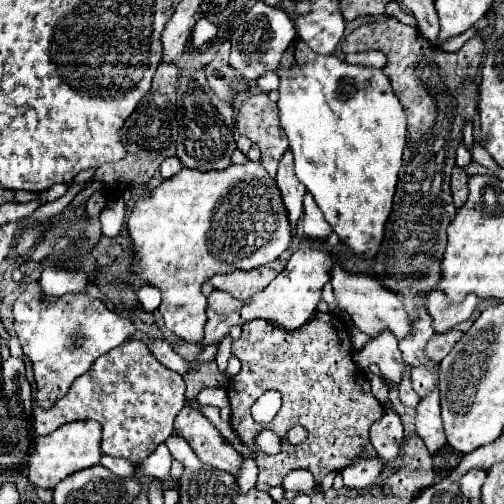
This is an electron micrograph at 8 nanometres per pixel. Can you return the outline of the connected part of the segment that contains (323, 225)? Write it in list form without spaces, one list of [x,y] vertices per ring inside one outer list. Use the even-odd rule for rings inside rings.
[[[310,193],[304,195],[304,235],[310,239],[326,239],[332,233],[332,227],[326,223],[322,211],[318,209]]]

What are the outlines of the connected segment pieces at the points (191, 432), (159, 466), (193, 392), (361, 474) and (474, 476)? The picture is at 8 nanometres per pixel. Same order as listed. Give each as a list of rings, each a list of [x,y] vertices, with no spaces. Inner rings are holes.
[[[184,405],[184,409],[176,415],[174,431],[188,441],[200,461],[232,475],[238,471],[240,453],[224,441],[218,429],[198,409]]]
[[[160,445],[154,453],[150,453],[138,467],[138,475],[146,475],[146,477],[156,477],[156,479],[164,479],[170,481],[170,489],[180,489],[178,481],[172,481],[170,477],[170,468],[172,463],[172,455],[168,451],[166,445]]]
[[[214,361],[192,367],[184,375],[184,383],[186,383],[186,399],[194,399],[204,387],[220,387],[220,385],[224,385],[222,375],[220,375]]]
[[[364,459],[364,461],[358,461],[350,467],[346,467],[342,471],[342,477],[344,477],[344,487],[348,489],[364,489],[364,487],[370,487],[378,475],[382,473],[384,469],[384,463],[378,461],[378,459]]]
[[[472,469],[460,479],[460,491],[468,501],[480,499],[480,487],[486,479],[486,469]]]

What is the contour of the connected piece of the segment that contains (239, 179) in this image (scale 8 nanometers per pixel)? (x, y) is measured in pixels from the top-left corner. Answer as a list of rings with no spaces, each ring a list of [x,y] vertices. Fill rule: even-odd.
[[[248,159],[246,163],[242,163],[242,165],[234,165],[234,163],[232,163],[228,169],[208,171],[208,173],[184,167],[178,175],[174,175],[172,179],[166,179],[166,181],[160,183],[156,189],[152,189],[150,195],[146,195],[144,199],[136,201],[136,205],[134,205],[134,209],[132,209],[132,215],[130,215],[130,219],[128,219],[128,233],[130,233],[132,245],[134,245],[134,249],[136,249],[134,273],[136,273],[142,281],[146,281],[146,283],[150,283],[150,285],[156,285],[156,287],[162,291],[160,315],[162,315],[166,327],[168,327],[172,333],[176,333],[180,339],[184,339],[184,341],[194,341],[194,343],[204,337],[204,331],[202,331],[202,329],[204,329],[204,323],[206,323],[206,305],[208,305],[208,301],[204,301],[204,295],[202,295],[202,291],[200,291],[202,283],[204,283],[206,279],[210,279],[212,275],[216,275],[216,273],[232,273],[234,269],[250,271],[250,269],[254,269],[254,267],[266,265],[266,263],[278,259],[278,257],[290,247],[290,243],[292,243],[292,225],[290,225],[290,221],[288,221],[288,211],[284,209],[284,201],[282,201],[282,197],[280,197],[280,189],[278,189],[278,185],[276,185],[276,181],[274,181],[272,177],[268,177],[268,171],[264,169],[262,161],[250,161],[250,159]]]

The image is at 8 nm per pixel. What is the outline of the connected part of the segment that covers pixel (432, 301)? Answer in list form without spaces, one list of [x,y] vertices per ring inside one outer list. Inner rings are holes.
[[[434,289],[432,293],[428,293],[428,303],[426,303],[426,309],[428,309],[430,317],[434,319],[434,331],[446,333],[446,331],[454,329],[456,325],[468,321],[476,303],[478,303],[478,299],[474,295],[468,295],[462,303],[450,305],[450,303],[446,303],[444,293],[440,289]]]

